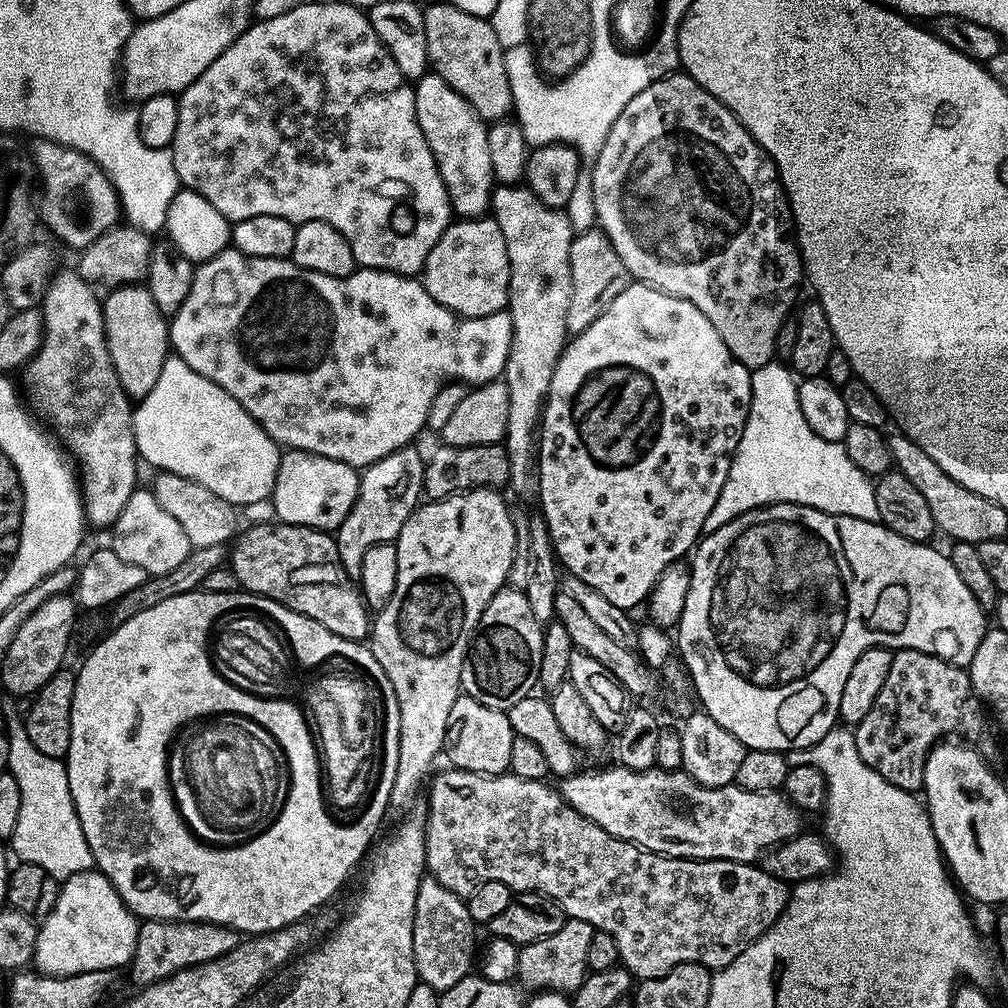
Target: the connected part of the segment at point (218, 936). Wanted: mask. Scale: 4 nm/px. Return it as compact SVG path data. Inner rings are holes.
M185 920L143 921L138 927L136 949L132 955L132 963L130 965L132 980L136 983L136 986L156 984L158 981L164 980L167 976L173 976L178 970L193 968L199 964L210 962L214 958L222 958L226 954L230 954L240 945L241 939L241 933L221 924L191 924Z

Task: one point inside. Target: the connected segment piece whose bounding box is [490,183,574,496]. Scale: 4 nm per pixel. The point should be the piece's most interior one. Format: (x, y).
(538, 238)

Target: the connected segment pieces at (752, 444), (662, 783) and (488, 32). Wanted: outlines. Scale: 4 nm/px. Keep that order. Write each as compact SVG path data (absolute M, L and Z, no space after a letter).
M769 362L751 369L751 373L752 401L748 421L733 455L726 486L722 486L718 502L714 502L710 514L706 514L703 535L714 534L714 530L726 526L726 522L755 508L763 508L765 504L801 504L835 516L879 521L873 481L862 470L858 470L854 462L850 462L850 454L846 454L843 443L826 442L826 438L818 438L818 434L806 426L806 418L802 418L802 406L798 406L798 380L791 367L784 362Z
M611 767L600 768L597 772L577 770L559 781L558 791L585 820L602 826L606 834L637 844L648 852L682 860L737 860L740 864L747 864L759 861L769 848L783 844L785 840L793 840L802 831L802 813L788 801L783 791L746 790L735 782L721 788L707 788L683 770L667 772L664 768L654 767L647 768L645 772L635 772L629 768Z
M444 2L444 4L427 5L427 7L424 8L424 25L426 26L426 54L428 55L431 71L435 73L435 75L441 76L441 78L480 115L481 120L491 122L505 119L505 117L513 111L512 95L510 94L510 78L506 78L506 62L504 61L504 53L506 50L499 44L498 36L494 34L490 20L482 16L466 14L466 10L458 10L458 6L454 6L451 2Z

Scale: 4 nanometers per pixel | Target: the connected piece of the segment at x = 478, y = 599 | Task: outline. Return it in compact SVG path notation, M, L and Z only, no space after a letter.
M470 488L444 500L421 503L394 542L398 550L398 586L394 586L394 598L375 613L370 624L372 653L382 670L386 670L390 686L394 686L400 711L398 770L388 799L389 817L403 817L417 803L416 795L421 795L436 755L445 751L450 710L462 695L460 675L468 655L468 642L476 633L490 598L508 583L507 571L515 558L515 522L513 509L508 509L500 494L494 488Z

